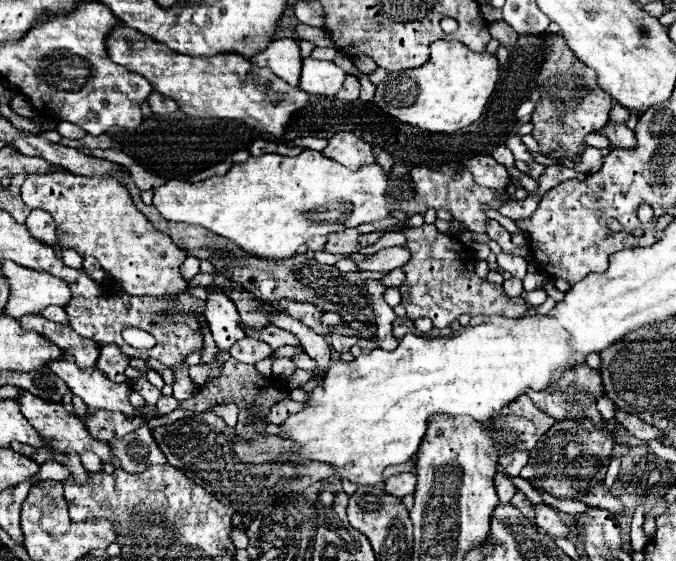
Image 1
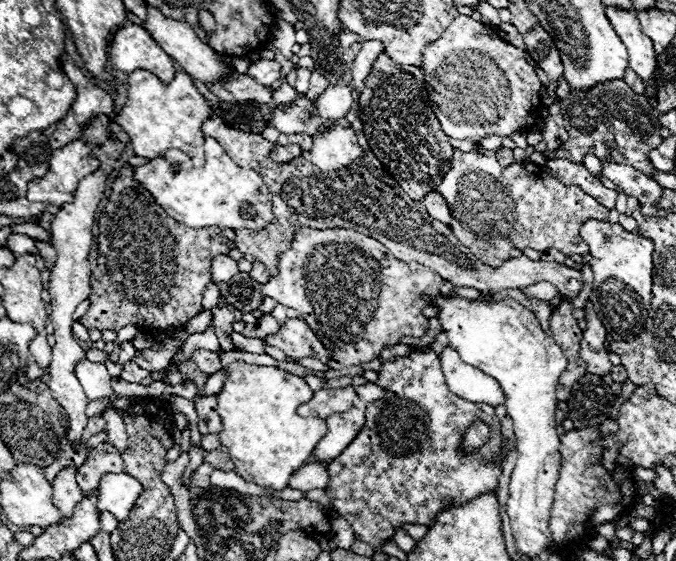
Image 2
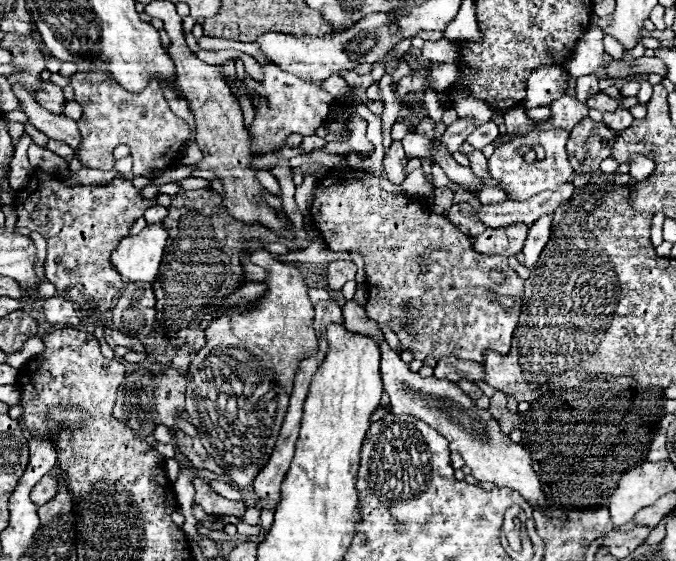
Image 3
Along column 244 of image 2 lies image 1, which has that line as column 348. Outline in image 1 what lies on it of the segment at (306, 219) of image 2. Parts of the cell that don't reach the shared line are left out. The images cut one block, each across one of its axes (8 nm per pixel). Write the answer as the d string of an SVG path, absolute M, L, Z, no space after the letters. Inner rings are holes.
M338 132L330 138L330 144L322 150L322 156L342 162L346 168L360 170L362 166L376 164L376 156L368 142L362 142L350 132ZM344 230L340 234L330 234L324 250L330 252L330 254L342 254L342 256L356 254L356 252L362 250L360 240L358 240L360 236L362 234L358 230Z

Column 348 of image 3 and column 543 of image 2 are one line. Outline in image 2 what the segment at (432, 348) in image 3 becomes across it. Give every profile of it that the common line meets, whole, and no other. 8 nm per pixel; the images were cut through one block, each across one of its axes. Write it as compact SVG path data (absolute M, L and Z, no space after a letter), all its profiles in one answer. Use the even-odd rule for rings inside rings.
M454 150L450 158L450 170L444 174L442 182L436 186L436 192L446 200L452 220L450 230L476 254L476 258L484 260L488 266L500 266L500 262L510 258L512 248L534 248L538 252L544 252L548 248L556 248L566 256L574 254L586 254L588 244L580 238L578 230L588 220L608 220L610 210L602 204L598 204L592 196L588 196L578 186L564 186L556 178L552 178L542 166L528 164L528 162L514 162L510 166L500 166L496 160L496 152L492 150Z

